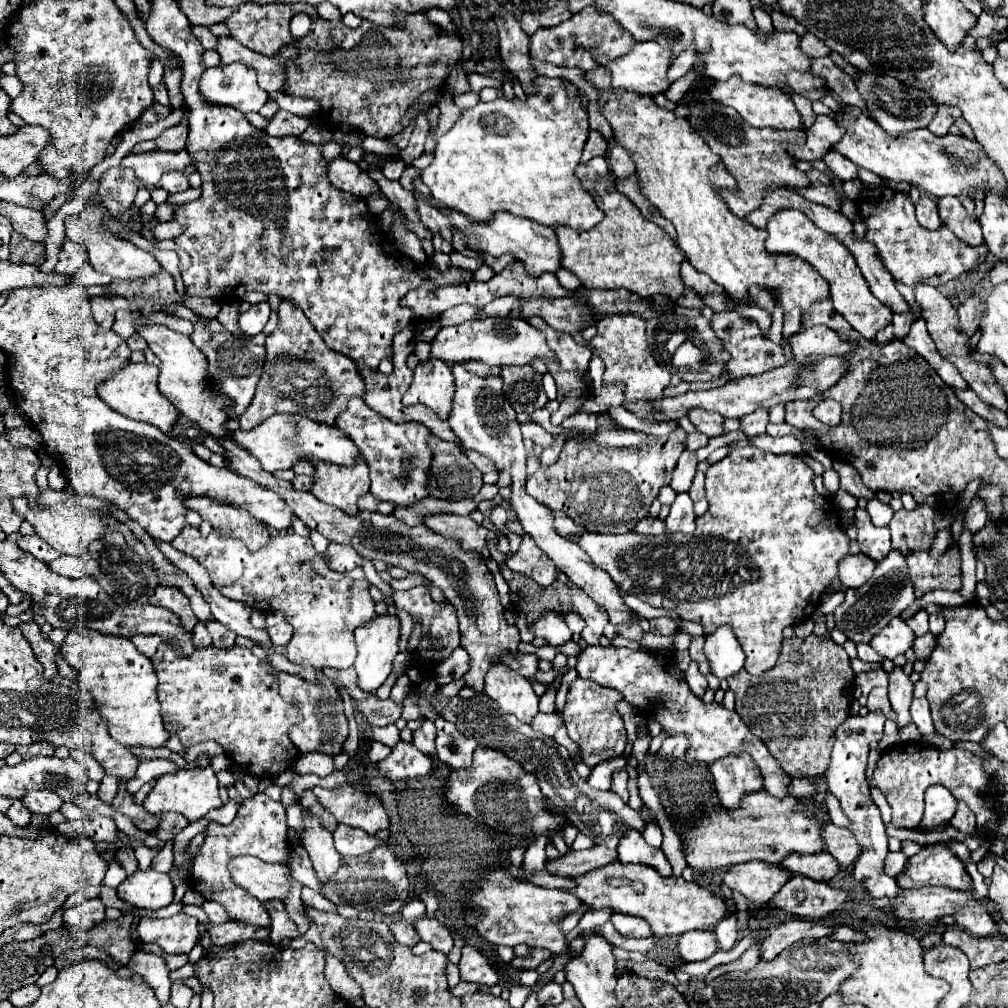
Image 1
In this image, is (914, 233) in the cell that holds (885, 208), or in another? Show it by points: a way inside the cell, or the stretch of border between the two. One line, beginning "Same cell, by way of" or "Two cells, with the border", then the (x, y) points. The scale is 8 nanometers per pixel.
Same cell, by way of (903, 220)

